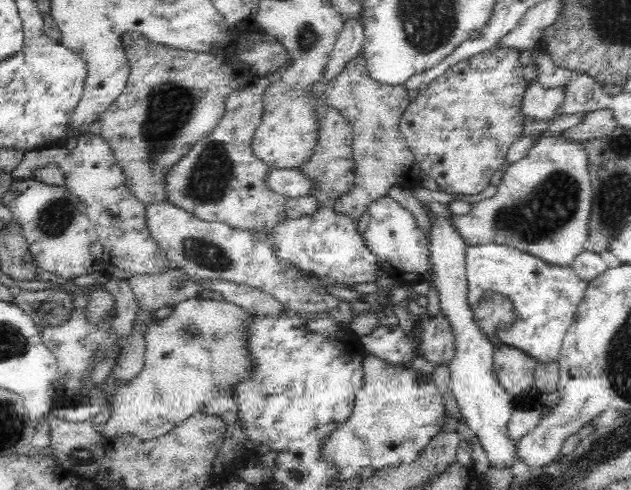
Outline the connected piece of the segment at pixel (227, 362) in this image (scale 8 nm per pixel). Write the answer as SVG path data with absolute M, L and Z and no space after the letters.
M198 297L184 299L173 306L173 312L165 320L156 319L156 322L149 326L145 337L145 366L140 373L130 379L127 383L119 382L115 383L113 390L110 394L109 411L107 413L108 420L99 429L103 435L104 440L111 440L114 437L119 437L122 434L130 434L141 440L152 440L152 438L160 437L162 434L171 432L176 424L180 424L184 420L187 420L188 416L195 413L204 413L208 415L216 415L224 421L226 425L226 432L224 432L222 446L220 447L219 453L216 455L213 466L213 474L220 474L222 470L232 470L232 460L239 458L249 458L254 455L254 443L248 439L247 434L244 434L244 430L240 429L240 424L236 421L238 418L238 405L235 400L235 385L236 382L246 378L250 368L252 368L252 360L248 356L248 348L246 346L246 328L245 323L251 318L247 312L244 312L239 305L235 305L226 302L224 298L214 297L210 299L198 299Z

